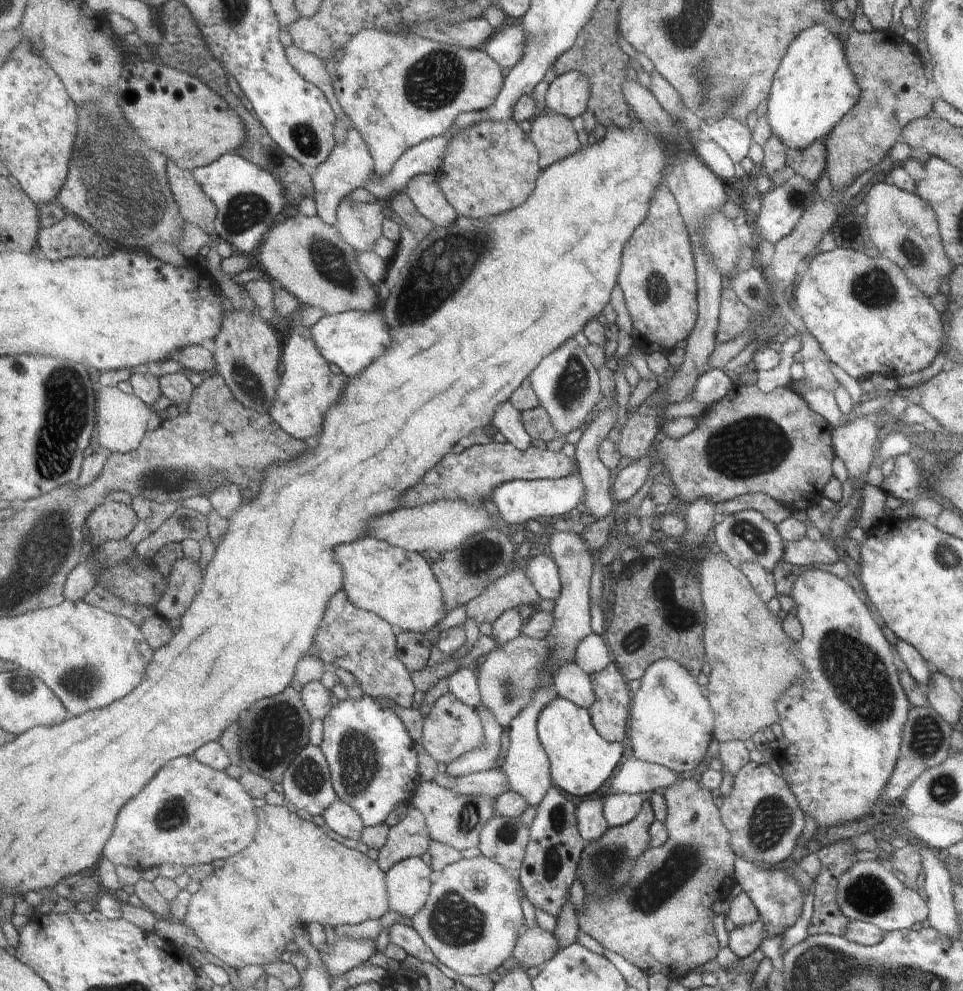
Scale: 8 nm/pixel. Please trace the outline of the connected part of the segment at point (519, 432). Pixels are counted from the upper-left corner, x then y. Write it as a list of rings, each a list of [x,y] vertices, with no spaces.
[[[511,401],[498,406],[493,424],[507,441],[522,451],[526,451],[531,446],[532,438],[523,424],[521,411],[518,411]]]

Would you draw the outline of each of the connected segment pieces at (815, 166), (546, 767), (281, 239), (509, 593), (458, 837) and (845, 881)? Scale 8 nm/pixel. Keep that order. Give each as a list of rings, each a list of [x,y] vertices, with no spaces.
[[[823,140],[812,142],[804,149],[786,149],[786,165],[794,174],[801,175],[806,181],[815,184],[826,163],[826,148]]]
[[[546,675],[546,684],[536,692],[534,701],[509,726],[510,745],[501,767],[507,773],[512,790],[521,793],[529,806],[540,805],[554,783],[550,758],[538,733],[538,722],[542,710],[559,696],[554,680]]]
[[[297,213],[266,231],[261,241],[258,261],[271,279],[294,294],[304,306],[318,306],[327,315],[341,314],[350,310],[370,311],[382,302],[373,290],[372,282],[365,276],[357,260],[358,250],[351,246],[339,232],[337,226],[324,221],[319,215],[306,216]]]
[[[522,564],[492,582],[487,590],[466,606],[467,618],[477,624],[493,624],[505,611],[525,604],[536,609],[543,597],[529,580]]]
[[[421,781],[411,805],[426,816],[426,823],[433,841],[448,844],[457,850],[478,849],[482,830],[496,815],[495,801],[484,796],[462,795],[442,787],[438,782]]]
[[[880,860],[857,861],[847,867],[838,876],[834,901],[841,914],[850,921],[871,923],[883,933],[909,929],[911,924],[923,922],[928,913],[926,902],[914,890],[895,879],[889,867],[881,864]]]

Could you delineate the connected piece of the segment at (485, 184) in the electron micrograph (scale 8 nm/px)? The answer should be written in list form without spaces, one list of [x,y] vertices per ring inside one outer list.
[[[531,95],[522,96],[515,105],[514,118],[507,122],[483,121],[473,123],[463,132],[459,132],[451,140],[443,166],[438,174],[443,190],[451,204],[459,211],[460,215],[481,219],[491,216],[491,214],[503,214],[507,210],[513,210],[529,200],[529,196],[536,189],[538,178],[540,177],[542,166],[541,154],[538,147],[533,142],[529,134],[521,130],[517,121],[532,121],[536,116],[537,104]]]

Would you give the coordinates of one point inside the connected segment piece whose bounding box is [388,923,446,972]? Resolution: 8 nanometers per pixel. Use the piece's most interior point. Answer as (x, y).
(406, 937)

